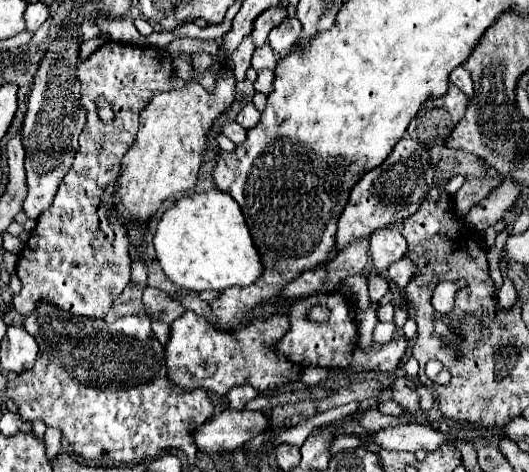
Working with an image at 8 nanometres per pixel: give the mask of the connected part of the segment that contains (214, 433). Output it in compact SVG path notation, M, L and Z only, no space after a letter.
M227 409L209 419L205 425L201 425L201 429L197 429L195 443L205 453L235 451L245 441L267 431L269 427L271 421L263 415L263 411Z

